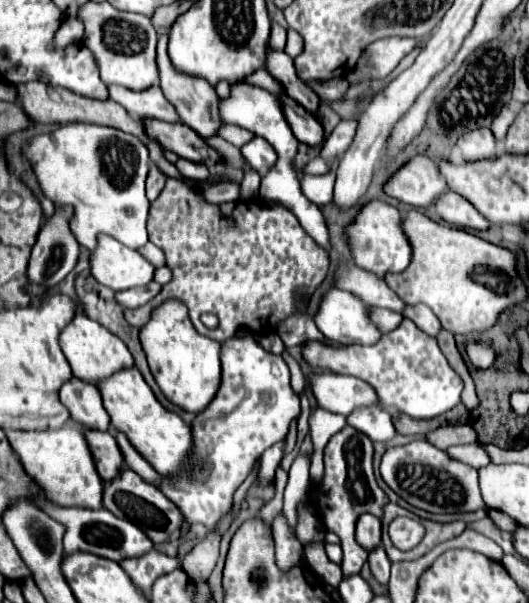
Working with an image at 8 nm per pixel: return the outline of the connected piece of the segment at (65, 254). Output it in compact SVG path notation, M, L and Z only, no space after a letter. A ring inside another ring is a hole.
M62 205L56 207L54 215L44 221L36 245L32 249L32 257L30 257L30 265L28 265L28 279L34 281L36 285L46 285L46 287L54 287L58 285L78 263L78 255L80 255L80 245L76 241L76 237L72 237L72 229L70 229L70 219L74 215L72 205Z

